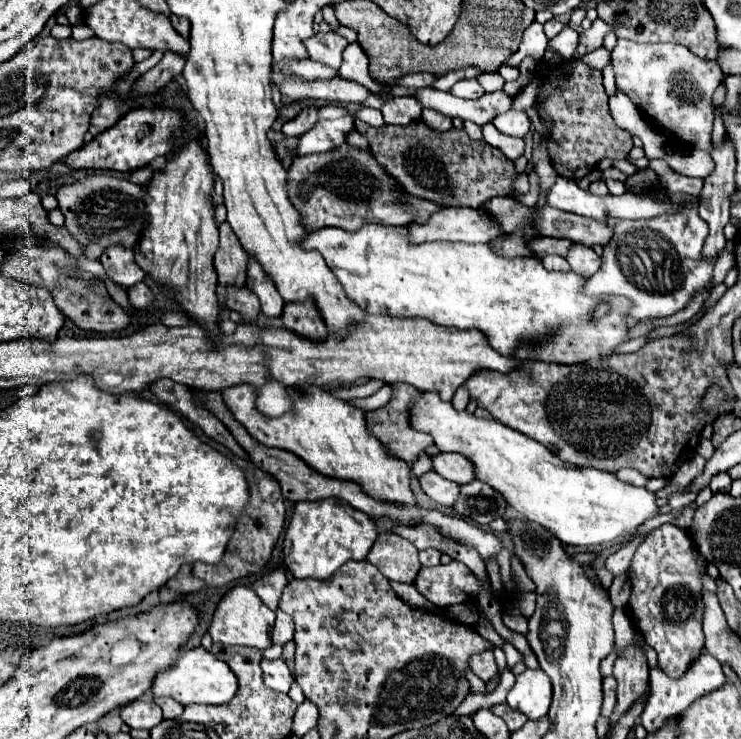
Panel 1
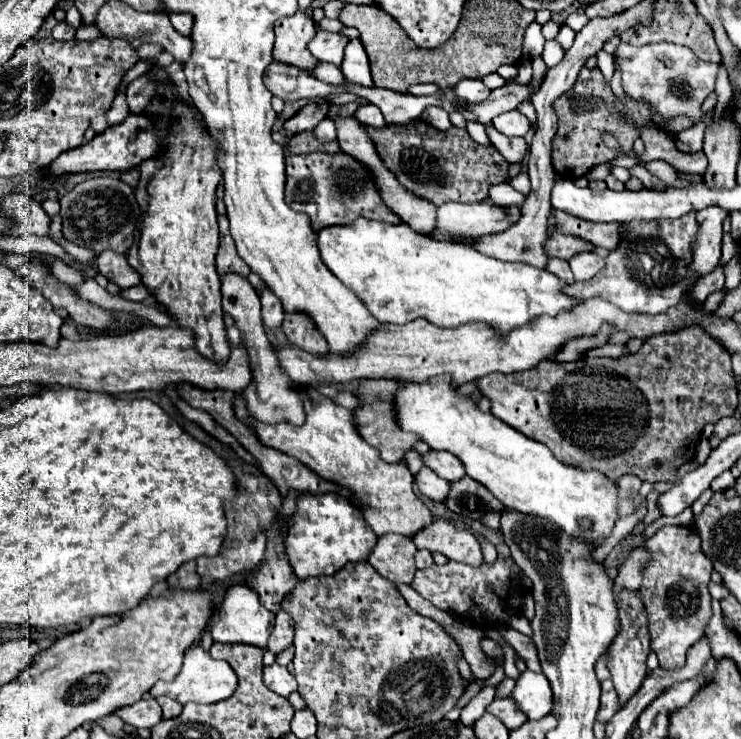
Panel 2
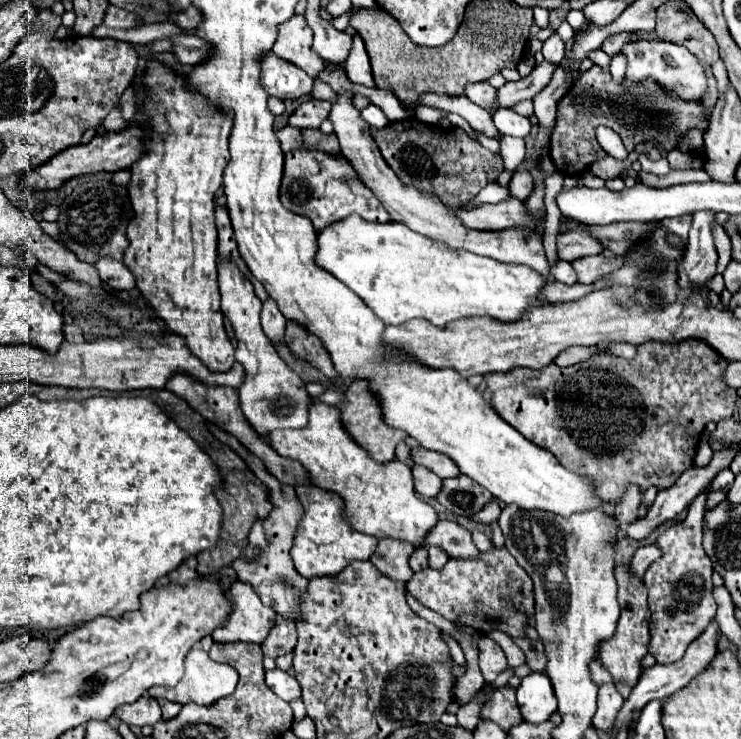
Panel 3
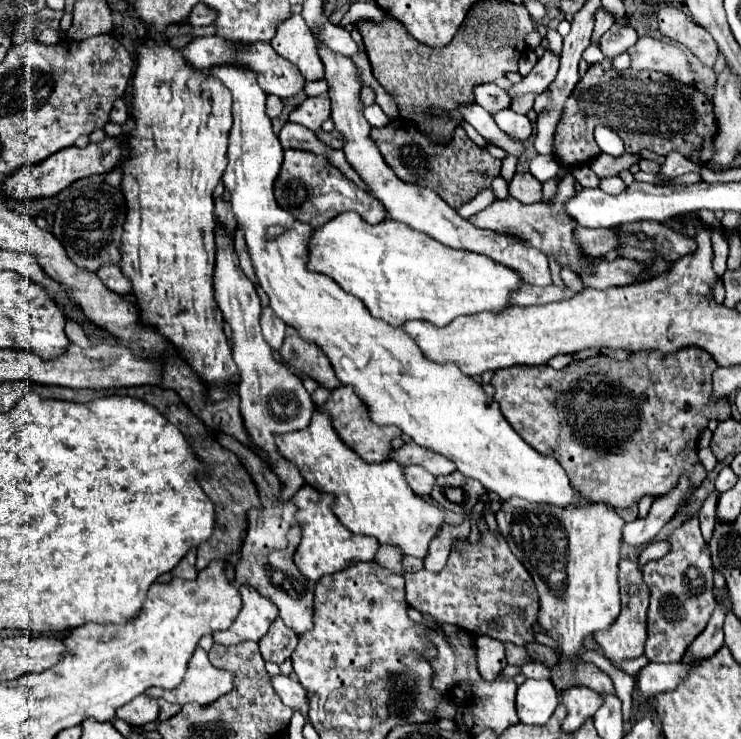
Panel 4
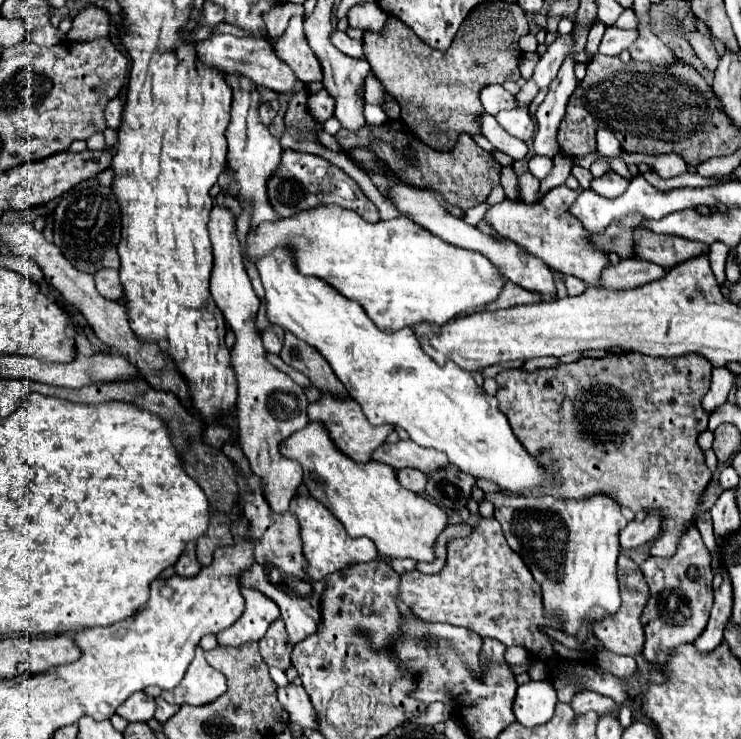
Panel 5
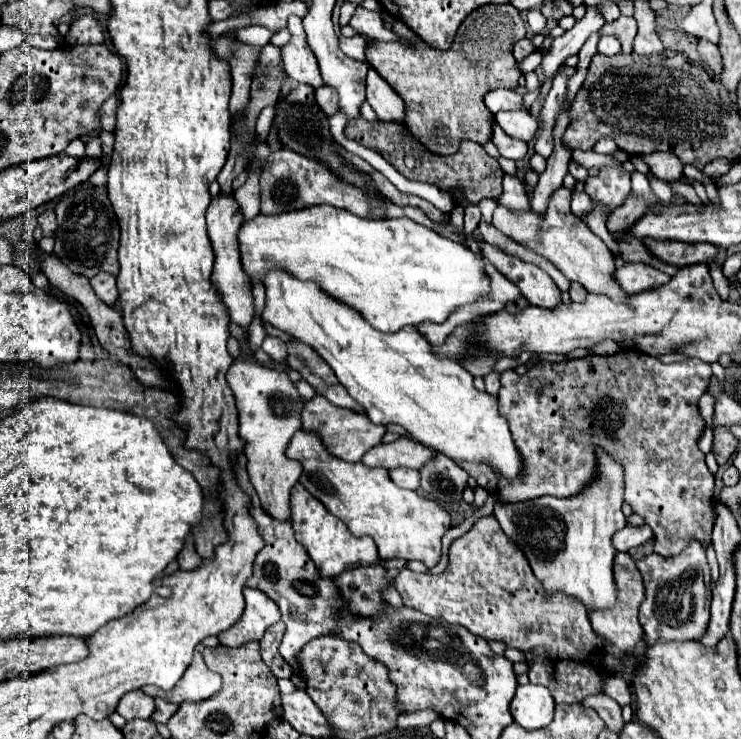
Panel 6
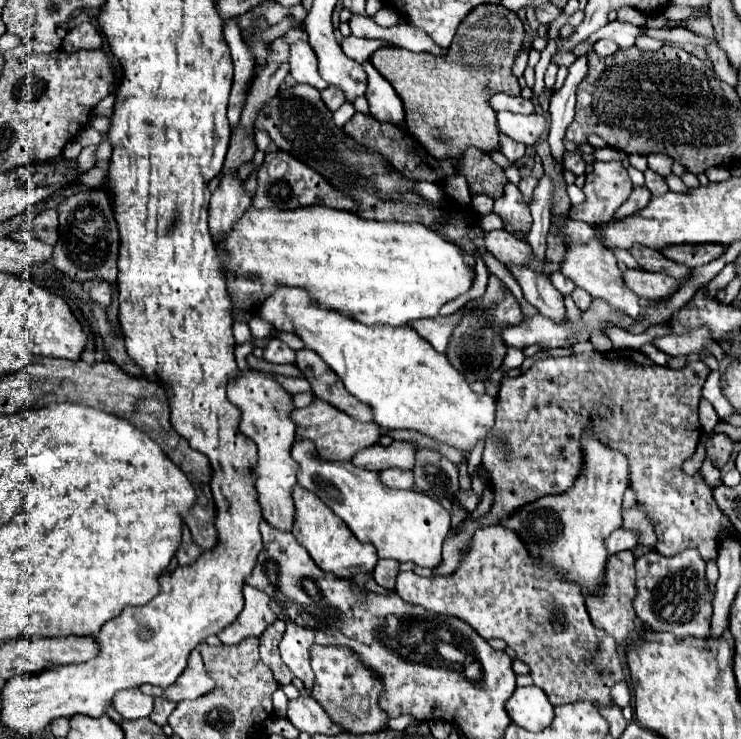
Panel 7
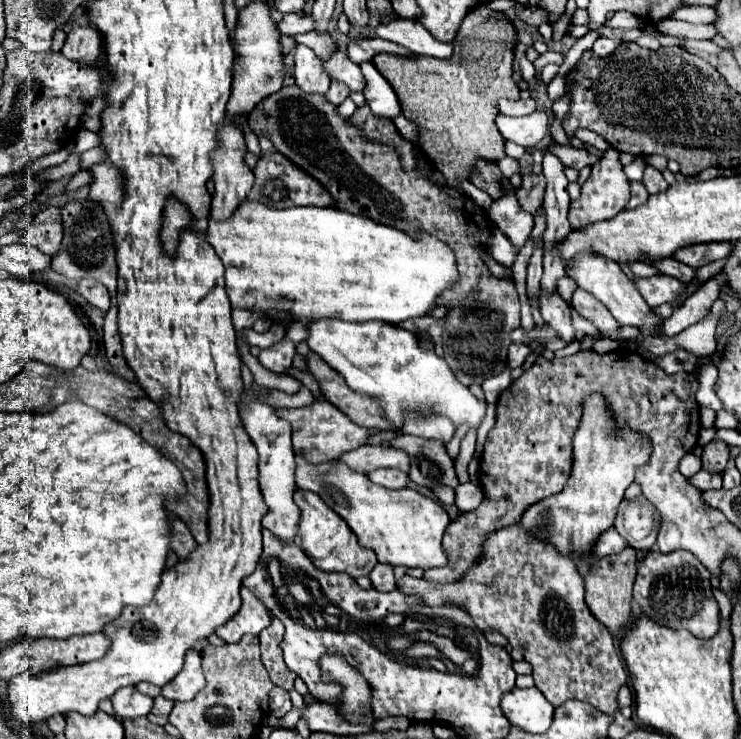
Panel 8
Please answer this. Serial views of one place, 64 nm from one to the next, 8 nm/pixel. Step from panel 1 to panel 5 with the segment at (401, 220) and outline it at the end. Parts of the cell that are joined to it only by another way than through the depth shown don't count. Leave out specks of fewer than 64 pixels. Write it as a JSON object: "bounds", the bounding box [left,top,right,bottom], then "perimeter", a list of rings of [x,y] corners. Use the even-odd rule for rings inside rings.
{"bounds":[270,150,380,222],"perimeter":[[[284,150],[282,160],[278,170],[274,172],[274,178],[270,178],[270,202],[274,210],[284,216],[296,216],[300,212],[318,208],[318,206],[328,206],[336,204],[348,210],[356,210],[366,222],[378,222],[380,212],[378,208],[362,194],[362,190],[336,166],[326,162],[320,156],[306,154],[306,152],[296,152],[296,150]]]}

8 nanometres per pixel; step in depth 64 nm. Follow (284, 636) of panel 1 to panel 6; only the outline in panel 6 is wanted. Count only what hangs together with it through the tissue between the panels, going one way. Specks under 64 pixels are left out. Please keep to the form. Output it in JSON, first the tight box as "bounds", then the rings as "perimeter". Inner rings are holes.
{"bounds":[260,622,292,678],"perimeter":[[[276,622],[274,626],[270,626],[270,630],[266,630],[266,634],[260,640],[260,654],[262,660],[266,662],[266,666],[274,672],[274,676],[278,678],[290,678],[292,676],[292,666],[282,658],[278,646],[280,640],[284,636],[284,622]]]}

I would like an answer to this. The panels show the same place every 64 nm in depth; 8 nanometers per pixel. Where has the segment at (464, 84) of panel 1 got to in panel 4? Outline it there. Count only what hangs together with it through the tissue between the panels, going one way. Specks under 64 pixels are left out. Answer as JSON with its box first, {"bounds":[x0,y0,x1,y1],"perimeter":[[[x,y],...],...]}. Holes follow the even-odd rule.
{"bounds":[474,84,510,114],"perimeter":[[[482,84],[474,88],[474,102],[480,104],[486,112],[496,114],[502,108],[510,106],[510,98],[506,98],[506,92],[498,88],[496,84]]]}

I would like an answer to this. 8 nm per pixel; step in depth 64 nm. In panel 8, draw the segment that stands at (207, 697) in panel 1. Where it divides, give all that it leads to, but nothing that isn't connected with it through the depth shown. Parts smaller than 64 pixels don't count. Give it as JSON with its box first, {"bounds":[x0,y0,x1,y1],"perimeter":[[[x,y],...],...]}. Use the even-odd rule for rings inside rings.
{"bounds":[136,650,206,702],"perimeter":[[[190,650],[186,654],[186,662],[184,662],[184,668],[180,670],[180,674],[174,678],[174,682],[168,682],[166,686],[158,688],[158,686],[152,686],[148,682],[140,682],[136,688],[152,698],[156,696],[164,696],[172,702],[176,700],[192,700],[202,688],[206,686],[206,678],[204,678],[204,672],[202,672],[202,658],[200,658],[200,652],[196,650]]]}

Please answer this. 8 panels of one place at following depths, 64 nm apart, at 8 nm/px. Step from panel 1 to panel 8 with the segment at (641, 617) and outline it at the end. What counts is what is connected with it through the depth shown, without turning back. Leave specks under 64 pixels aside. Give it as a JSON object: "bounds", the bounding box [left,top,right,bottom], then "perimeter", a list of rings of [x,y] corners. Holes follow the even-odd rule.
{"bounds":[634,550,720,638],"perimeter":[[[650,550],[638,566],[634,600],[640,604],[642,614],[670,630],[688,630],[696,638],[712,638],[718,632],[720,610],[712,596],[710,572],[692,552],[678,550],[674,554],[658,554]]]}

